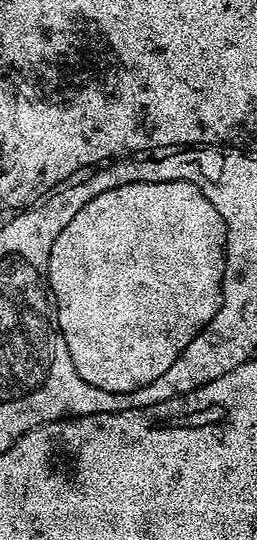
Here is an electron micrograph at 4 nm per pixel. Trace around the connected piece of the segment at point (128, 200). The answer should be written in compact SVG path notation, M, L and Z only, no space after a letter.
M132 182L119 188L111 188L107 192L99 192L92 198L59 232L55 244L51 244L51 256L47 260L49 287L57 305L57 319L63 340L67 340L67 352L71 352L71 364L75 364L75 372L87 380L87 384L95 384L95 388L103 388L103 392L131 392L135 388L143 388L151 384L151 380L163 376L175 360L195 340L195 336L219 312L221 307L221 285L225 279L225 221L219 212L215 212L215 204L203 196L203 192L190 182Z

